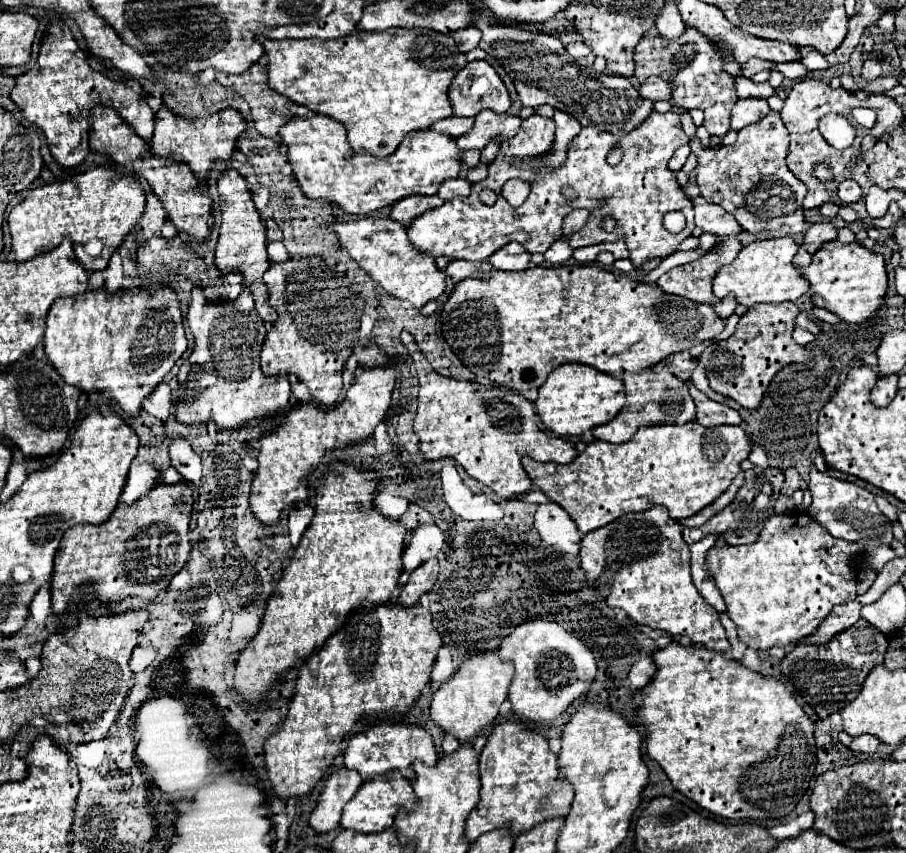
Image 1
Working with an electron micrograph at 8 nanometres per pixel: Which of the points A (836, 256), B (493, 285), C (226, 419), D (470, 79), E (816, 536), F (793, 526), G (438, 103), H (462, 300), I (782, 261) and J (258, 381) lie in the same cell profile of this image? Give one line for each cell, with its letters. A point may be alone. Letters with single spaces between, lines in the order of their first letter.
A
B H
C J
D
E F
G
I

